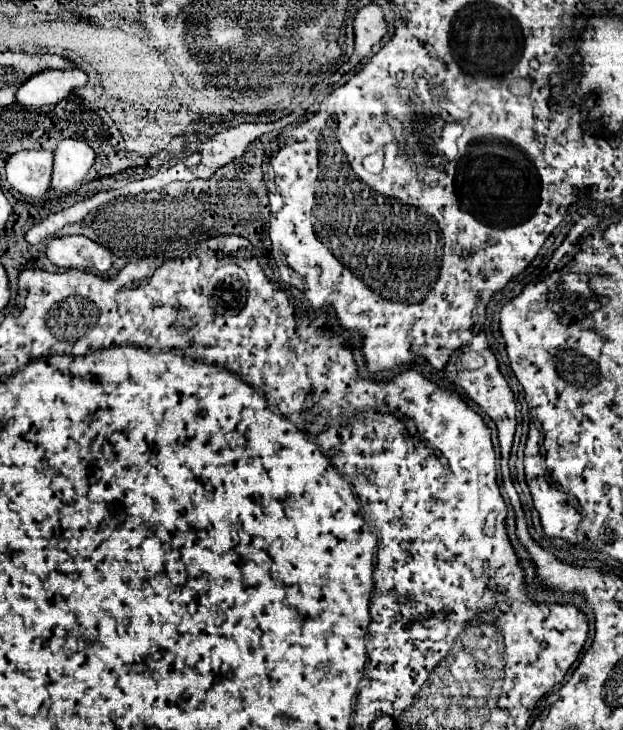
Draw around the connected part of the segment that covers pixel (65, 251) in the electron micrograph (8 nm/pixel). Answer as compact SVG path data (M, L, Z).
M60 236L52 238L46 254L52 264L60 268L78 268L96 274L104 274L112 268L112 254L104 246L92 242L86 236Z

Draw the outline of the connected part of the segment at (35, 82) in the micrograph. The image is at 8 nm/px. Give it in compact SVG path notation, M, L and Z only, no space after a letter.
M44 70L32 76L16 92L18 104L42 108L58 104L62 98L72 96L78 88L88 84L88 74L82 70Z

